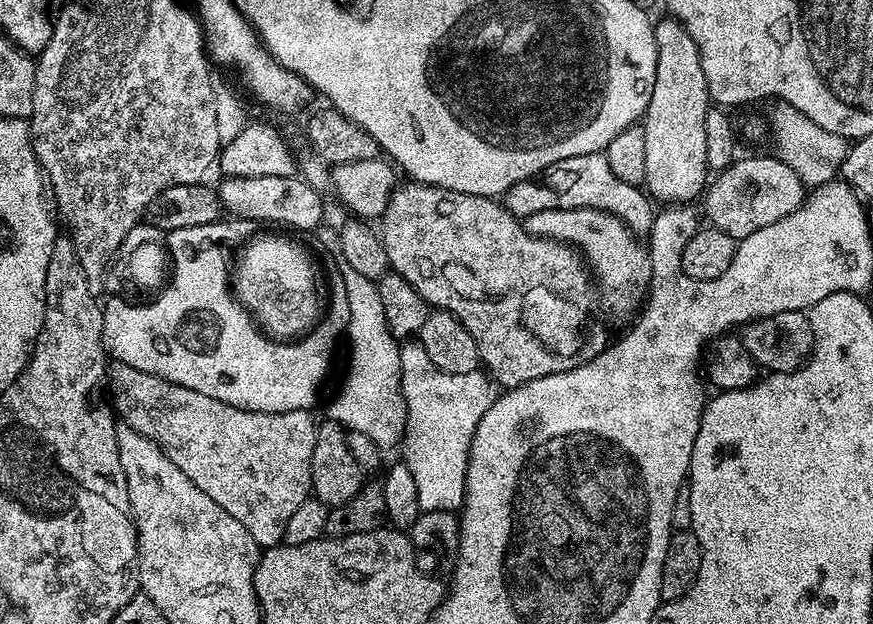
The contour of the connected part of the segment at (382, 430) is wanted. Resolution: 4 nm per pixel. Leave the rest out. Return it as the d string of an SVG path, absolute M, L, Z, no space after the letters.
M345 260L339 261L340 273L342 274L342 282L346 282L346 302L350 302L350 318L348 319L348 331L346 333L346 344L348 340L348 373L344 376L344 381L340 384L340 389L336 392L336 397L328 404L327 419L336 421L341 424L348 432L357 432L358 434L367 434L381 450L388 450L401 443L404 439L404 427L407 424L407 406L403 398L403 390L400 385L400 344L390 334L388 323L386 322L386 314L382 311L382 298L378 298L378 290L376 289L376 281L370 278L362 278L362 274L358 274L358 270L354 270L354 266L350 266L350 262Z

